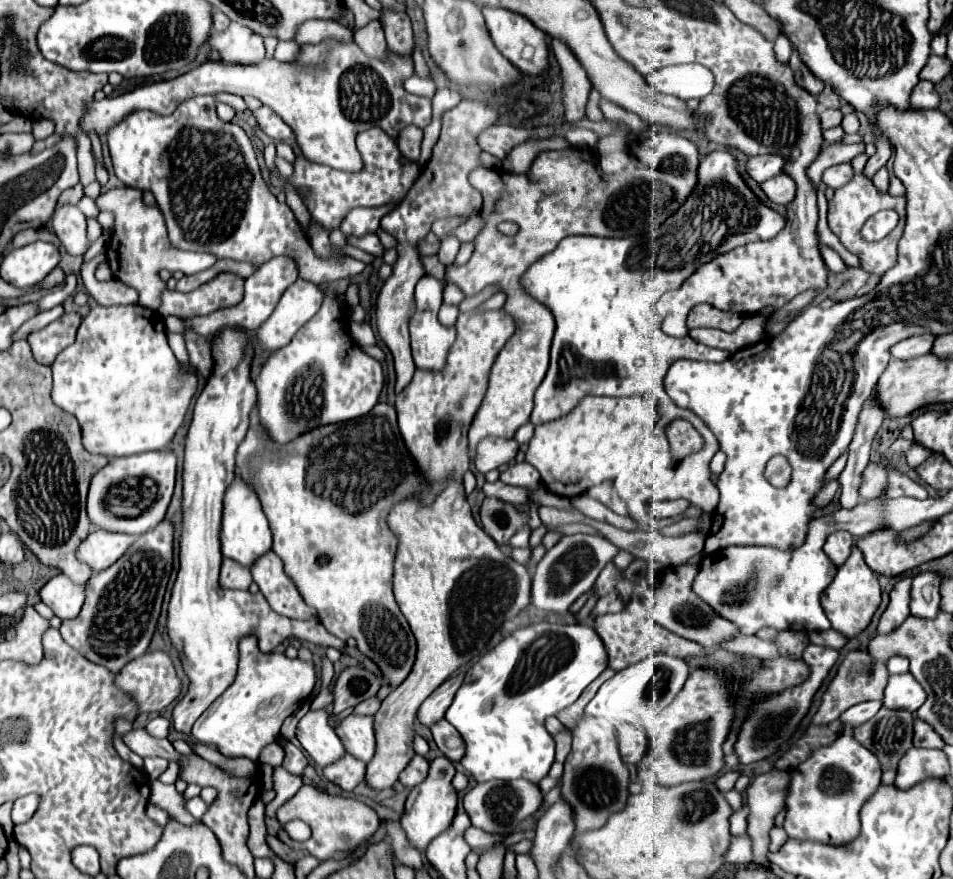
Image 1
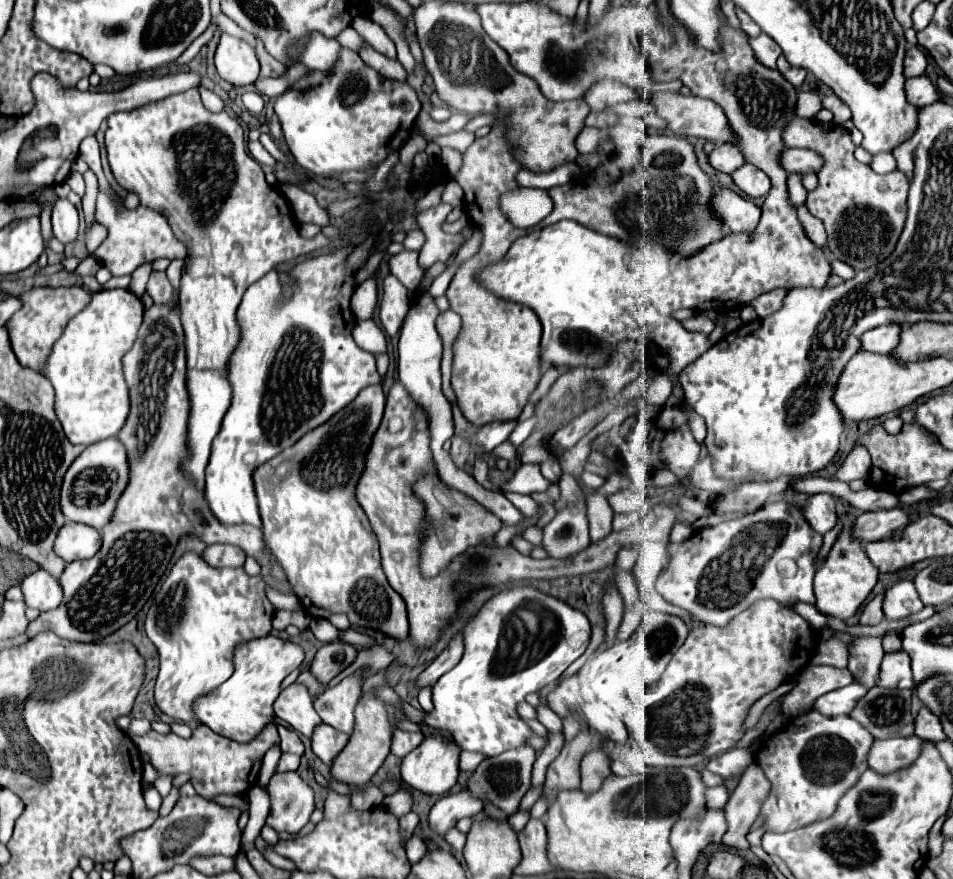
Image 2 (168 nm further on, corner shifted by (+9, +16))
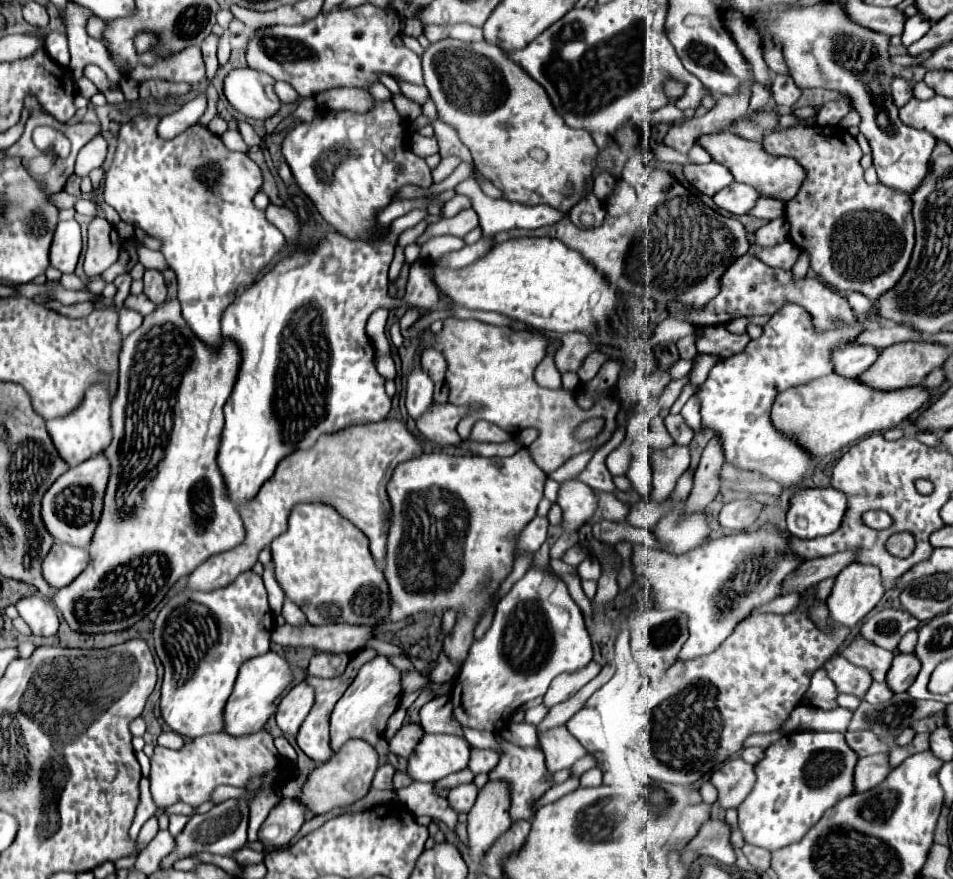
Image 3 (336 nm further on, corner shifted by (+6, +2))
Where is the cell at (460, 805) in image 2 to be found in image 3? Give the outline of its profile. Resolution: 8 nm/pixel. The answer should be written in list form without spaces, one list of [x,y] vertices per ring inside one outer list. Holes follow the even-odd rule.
[[[469,782],[469,784],[459,784],[457,788],[453,788],[451,792],[449,792],[449,796],[447,796],[447,800],[449,800],[449,804],[451,804],[451,808],[455,810],[455,812],[469,812],[471,810],[471,806],[473,806],[473,802],[475,802],[475,798],[477,798],[477,786],[473,784],[473,782]]]

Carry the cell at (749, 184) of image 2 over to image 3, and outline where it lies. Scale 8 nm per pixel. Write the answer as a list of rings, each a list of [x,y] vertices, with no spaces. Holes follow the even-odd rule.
[[[733,182],[731,186],[719,190],[713,196],[713,202],[721,210],[727,210],[735,216],[747,214],[755,206],[757,200],[759,200],[759,194],[755,194],[755,190],[751,190],[751,186],[743,186],[743,184],[737,184],[737,182]]]

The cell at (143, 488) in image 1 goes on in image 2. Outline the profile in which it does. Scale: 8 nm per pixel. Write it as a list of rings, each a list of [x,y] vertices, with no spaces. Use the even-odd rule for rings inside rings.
[[[118,438],[100,440],[92,446],[88,446],[76,458],[72,468],[68,468],[68,472],[64,476],[60,506],[62,506],[66,520],[82,522],[82,524],[88,524],[94,528],[104,528],[112,520],[112,516],[116,512],[116,504],[118,504],[122,492],[126,490],[128,482],[130,482],[128,452]]]

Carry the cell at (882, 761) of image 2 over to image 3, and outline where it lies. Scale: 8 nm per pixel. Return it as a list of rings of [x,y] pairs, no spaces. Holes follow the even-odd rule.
[[[883,754],[859,758],[853,772],[853,792],[865,792],[867,788],[877,786],[889,770],[889,758],[883,758]]]

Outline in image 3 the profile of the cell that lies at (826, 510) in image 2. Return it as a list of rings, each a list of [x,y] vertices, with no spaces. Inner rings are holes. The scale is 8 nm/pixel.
[[[803,488],[789,500],[787,530],[803,540],[829,536],[839,528],[847,498],[835,488]]]

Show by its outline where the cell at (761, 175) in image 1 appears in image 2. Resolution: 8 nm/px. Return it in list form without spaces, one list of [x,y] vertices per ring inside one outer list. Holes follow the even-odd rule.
[[[716,144],[714,152],[710,154],[710,164],[716,168],[716,170],[722,170],[722,172],[728,172],[732,174],[736,168],[740,168],[742,164],[746,162],[744,154],[740,152],[738,146],[734,144]]]

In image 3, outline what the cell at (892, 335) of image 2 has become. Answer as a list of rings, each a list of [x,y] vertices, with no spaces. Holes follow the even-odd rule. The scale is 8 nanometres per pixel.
[[[847,346],[835,350],[835,354],[831,354],[833,372],[845,378],[855,378],[863,370],[867,370],[867,366],[871,366],[877,356],[879,354],[873,346]]]

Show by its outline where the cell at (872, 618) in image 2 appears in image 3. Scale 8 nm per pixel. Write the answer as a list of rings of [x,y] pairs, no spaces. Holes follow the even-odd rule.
[[[859,636],[843,650],[843,656],[855,666],[863,666],[865,670],[869,670],[875,682],[885,682],[885,676],[893,660],[893,652],[883,650]]]

